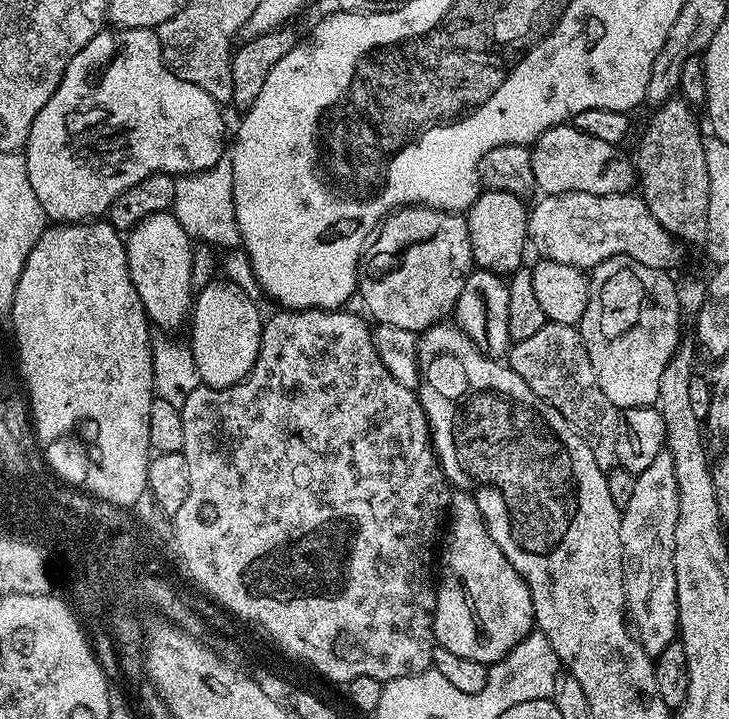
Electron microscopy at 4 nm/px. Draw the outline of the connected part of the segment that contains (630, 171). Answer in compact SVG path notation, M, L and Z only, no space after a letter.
M571 123L558 124L543 132L531 145L532 165L534 166L534 182L541 193L553 196L563 192L585 192L586 194L618 194L627 193L628 188L637 183L638 169L631 159L620 153L621 149L610 142L601 142L599 138L590 138L590 134L580 132Z

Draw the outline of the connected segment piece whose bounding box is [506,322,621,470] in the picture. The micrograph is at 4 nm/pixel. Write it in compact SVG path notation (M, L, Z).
M545 322L542 330L537 330L530 338L522 338L513 343L508 350L506 363L514 370L514 374L518 374L518 378L522 378L522 382L526 382L526 386L530 386L530 390L534 390L534 394L538 394L538 398L554 406L554 410L558 410L558 414L566 418L568 425L581 436L586 446L590 446L590 454L594 454L594 462L598 462L600 468L609 470L617 465L616 447L621 409L616 408L614 402L606 398L606 394L602 394L602 386L598 386L594 366L590 366L590 358L586 354L579 327Z

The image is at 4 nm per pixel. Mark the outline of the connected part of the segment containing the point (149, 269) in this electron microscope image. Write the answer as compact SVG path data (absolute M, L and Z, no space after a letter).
M159 212L144 219L138 227L132 229L125 239L127 246L127 266L134 288L142 299L143 308L147 310L149 321L158 324L164 332L172 332L180 327L183 322L189 319L193 301L194 285L192 280L193 272L193 241L190 240L186 230L183 230L181 223L171 212Z

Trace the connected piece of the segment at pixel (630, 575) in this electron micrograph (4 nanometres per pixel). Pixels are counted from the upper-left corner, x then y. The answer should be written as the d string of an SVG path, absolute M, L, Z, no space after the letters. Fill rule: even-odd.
M666 450L660 452L646 470L635 475L634 494L620 513L624 611L636 639L654 658L677 639L680 622L674 570L674 530L678 522L678 478L674 474L674 458Z

